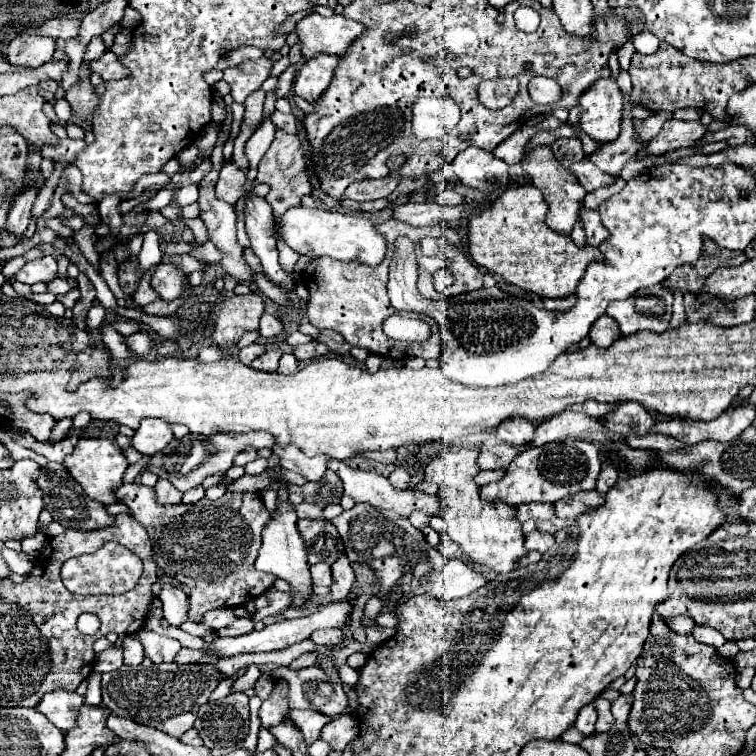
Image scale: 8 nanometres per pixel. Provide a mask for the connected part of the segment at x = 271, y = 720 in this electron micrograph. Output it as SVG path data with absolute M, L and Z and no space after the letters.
M281 681L275 685L273 693L269 699L263 701L261 709L259 709L259 719L263 723L263 727L273 727L277 723L283 721L283 717L287 715L289 705L287 705L287 683Z

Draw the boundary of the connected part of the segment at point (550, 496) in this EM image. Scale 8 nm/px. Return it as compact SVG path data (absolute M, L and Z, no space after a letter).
M579 439L553 441L545 447L531 447L517 455L505 471L505 477L497 483L489 483L481 487L483 499L501 499L509 505L531 503L531 501L547 501L557 503L573 493L595 489L597 477L601 471L599 449L593 443Z

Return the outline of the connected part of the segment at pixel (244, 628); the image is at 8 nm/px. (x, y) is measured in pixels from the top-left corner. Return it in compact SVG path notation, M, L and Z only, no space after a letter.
M237 619L237 621L233 621L229 627L219 629L219 635L221 635L221 637L225 637L225 635L229 635L229 637L239 637L239 635L245 635L245 633L253 631L253 627L255 627L253 619Z

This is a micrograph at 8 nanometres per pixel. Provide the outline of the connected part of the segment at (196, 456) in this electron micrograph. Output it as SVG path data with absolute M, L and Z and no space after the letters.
M187 433L181 439L173 439L161 453L155 453L149 463L147 463L147 471L155 473L159 479L167 479L171 481L179 491L187 491L191 487L201 485L201 481L207 475L215 475L221 471L227 471L233 465L233 457L245 447L245 445L253 445L255 449L261 447L273 447L275 441L269 433L247 433L247 435L231 435L231 433L215 433L209 437L201 437L201 435L193 435Z

